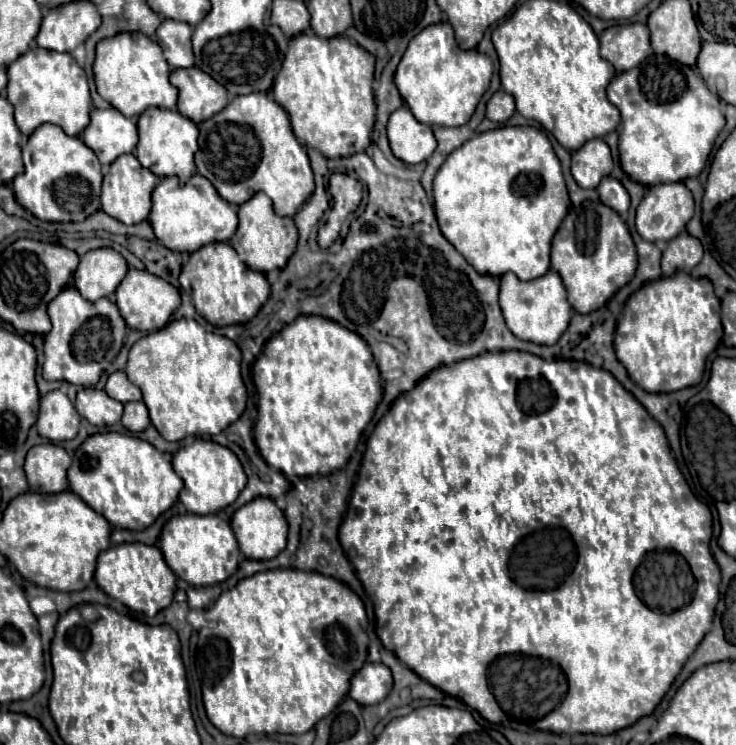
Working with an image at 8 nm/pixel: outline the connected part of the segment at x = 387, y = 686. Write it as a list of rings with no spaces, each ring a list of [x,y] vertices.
[[[365,663],[361,671],[357,671],[351,679],[349,697],[359,705],[375,705],[381,703],[393,687],[391,671],[383,663]]]

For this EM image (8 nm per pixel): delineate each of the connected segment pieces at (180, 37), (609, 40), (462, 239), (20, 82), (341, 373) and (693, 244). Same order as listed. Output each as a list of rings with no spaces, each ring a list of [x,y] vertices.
[[[165,19],[159,25],[157,41],[171,67],[191,67],[193,65],[191,33],[193,33],[193,27],[183,21]]]
[[[645,23],[609,27],[599,35],[601,57],[619,73],[637,67],[651,53],[651,37]]]
[[[529,125],[497,127],[455,149],[433,181],[433,201],[441,233],[479,273],[499,277],[513,271],[521,281],[541,277],[549,269],[551,239],[569,209],[569,195],[553,145],[541,129]]]
[[[33,47],[27,53],[23,53],[11,67],[7,69],[7,99],[15,107],[15,123],[21,129],[21,133],[31,135],[41,123],[53,123],[59,125],[67,135],[79,135],[87,123],[89,123],[89,111],[93,107],[91,95],[89,95],[89,85],[85,71],[77,65],[77,61],[69,53],[59,53],[59,51],[47,51],[41,47]]]
[[[301,315],[299,319],[295,319],[293,323],[289,323],[287,327],[283,327],[275,337],[271,337],[265,347],[263,347],[263,353],[257,357],[257,361],[253,363],[251,367],[251,377],[253,377],[253,383],[257,387],[257,395],[259,395],[259,401],[257,401],[257,421],[255,421],[255,427],[253,427],[253,433],[255,433],[255,443],[257,443],[257,449],[261,453],[261,457],[279,473],[287,475],[287,477],[307,477],[307,475],[327,475],[331,471],[337,471],[337,469],[343,469],[351,457],[351,453],[355,451],[357,447],[357,441],[363,433],[363,429],[367,427],[367,423],[371,421],[373,413],[375,413],[375,407],[377,403],[381,401],[381,377],[379,377],[379,369],[377,369],[377,363],[371,355],[371,349],[369,345],[353,331],[347,331],[345,327],[341,327],[339,323],[331,321],[331,319],[323,319],[323,317],[317,317],[317,315]]]
[[[687,231],[683,235],[677,235],[667,243],[663,257],[661,257],[661,269],[663,275],[673,275],[677,269],[693,269],[703,257],[703,247],[699,239],[691,237]]]

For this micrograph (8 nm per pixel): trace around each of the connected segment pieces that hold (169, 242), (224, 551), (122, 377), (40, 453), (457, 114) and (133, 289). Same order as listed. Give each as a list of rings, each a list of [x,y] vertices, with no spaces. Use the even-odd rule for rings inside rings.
[[[195,173],[185,183],[179,177],[163,177],[153,195],[153,209],[149,223],[153,225],[155,237],[171,251],[197,251],[211,241],[229,241],[237,231],[237,211],[225,199],[219,197],[209,179]]]
[[[185,513],[171,517],[161,529],[159,547],[173,573],[195,587],[221,583],[233,575],[239,565],[239,545],[231,525],[217,515]]]
[[[115,371],[109,375],[105,391],[109,397],[127,403],[127,401],[139,401],[141,399],[141,389],[137,385],[133,385],[127,375],[123,371]]]
[[[53,443],[35,445],[29,449],[25,457],[25,475],[29,487],[37,493],[61,493],[67,485],[67,469],[71,465],[71,457],[63,447]]]
[[[441,21],[425,27],[409,41],[407,51],[395,71],[395,85],[399,87],[405,105],[421,123],[459,127],[473,115],[479,99],[489,87],[491,71],[491,59],[475,49],[459,49],[453,27],[447,21]]]
[[[129,269],[125,279],[121,281],[121,285],[115,291],[115,303],[117,303],[125,323],[131,329],[157,331],[157,329],[161,329],[169,321],[171,313],[179,307],[181,297],[179,297],[179,291],[175,287],[171,287],[167,281],[151,275],[149,271]]]

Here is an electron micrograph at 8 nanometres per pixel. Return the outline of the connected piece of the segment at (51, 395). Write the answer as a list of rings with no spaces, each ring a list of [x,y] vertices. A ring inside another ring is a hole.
[[[49,391],[41,397],[39,419],[35,423],[41,437],[51,441],[73,439],[77,435],[79,421],[81,417],[65,391]]]

